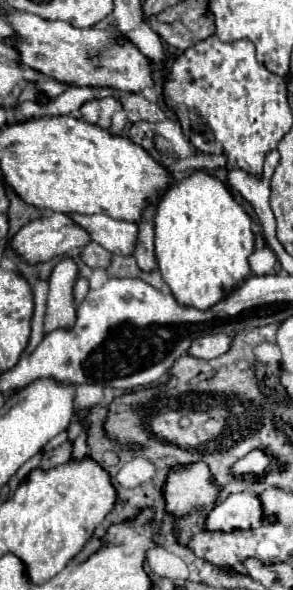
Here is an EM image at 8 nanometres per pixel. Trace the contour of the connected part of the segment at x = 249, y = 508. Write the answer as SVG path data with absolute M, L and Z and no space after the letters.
M248 490L230 494L218 506L214 506L206 518L206 528L232 532L236 528L256 528L268 522L274 522L274 518L266 518L262 514L258 494Z

